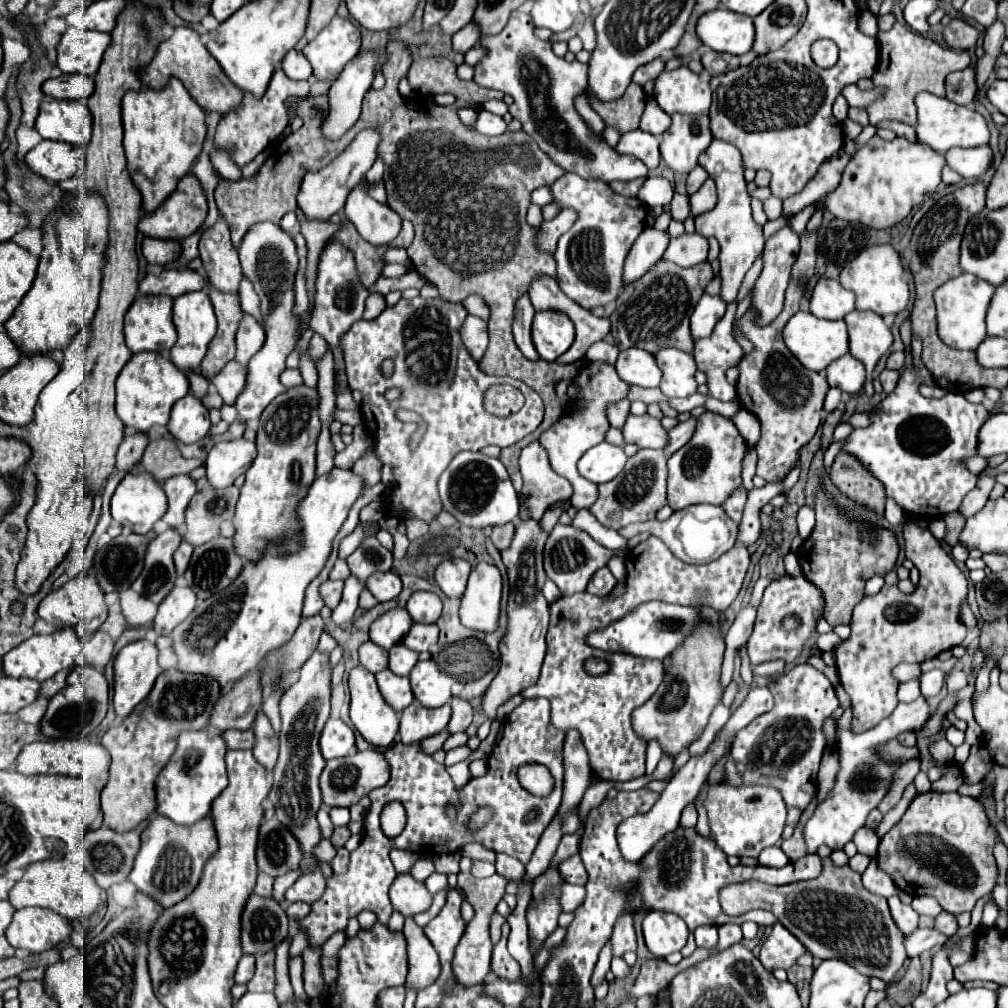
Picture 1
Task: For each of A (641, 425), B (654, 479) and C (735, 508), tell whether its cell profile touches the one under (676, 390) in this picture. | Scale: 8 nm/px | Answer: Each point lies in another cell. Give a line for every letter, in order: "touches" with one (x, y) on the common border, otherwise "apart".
A: apart
B: apart
C: apart

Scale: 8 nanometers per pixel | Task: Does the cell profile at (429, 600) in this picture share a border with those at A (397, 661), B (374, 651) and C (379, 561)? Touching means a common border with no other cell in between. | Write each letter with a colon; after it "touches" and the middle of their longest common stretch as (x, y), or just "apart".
A: apart
B: apart
C: apart

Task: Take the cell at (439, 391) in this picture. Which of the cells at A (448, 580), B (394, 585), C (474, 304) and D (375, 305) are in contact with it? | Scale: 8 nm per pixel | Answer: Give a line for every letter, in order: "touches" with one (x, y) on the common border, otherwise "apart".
A: apart
B: apart
C: touches (465, 307)
D: touches (375, 317)

